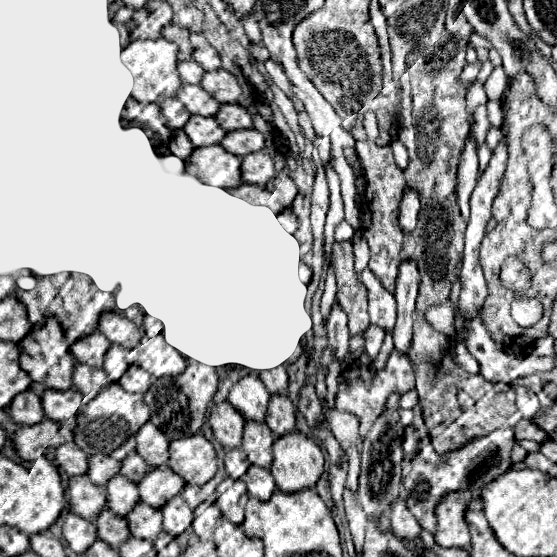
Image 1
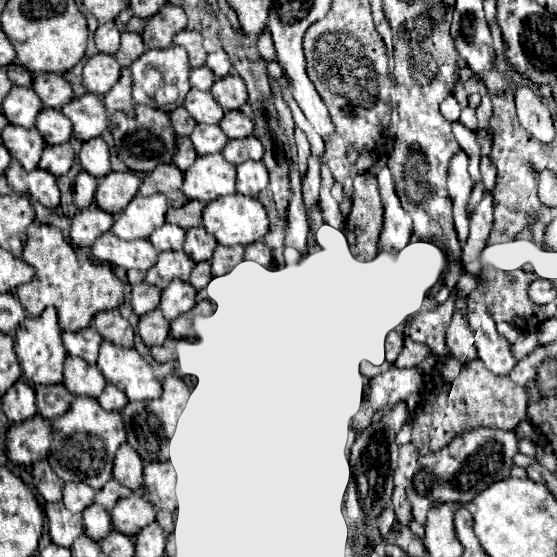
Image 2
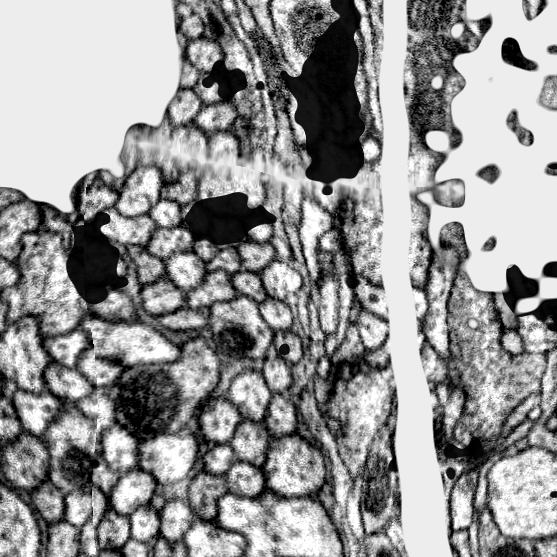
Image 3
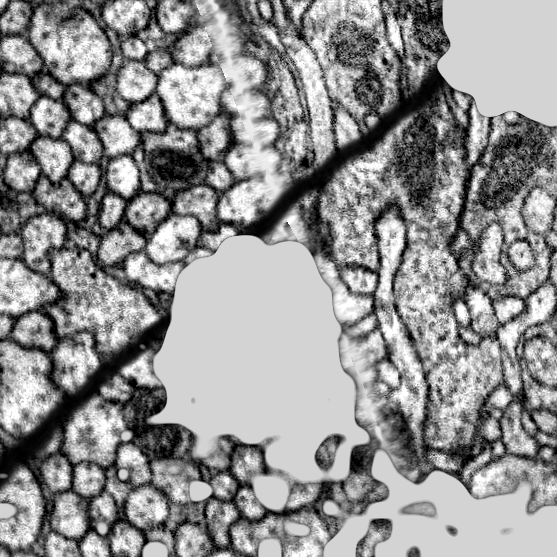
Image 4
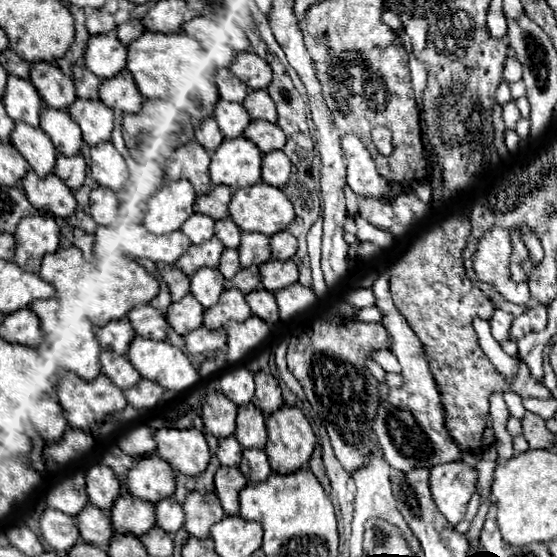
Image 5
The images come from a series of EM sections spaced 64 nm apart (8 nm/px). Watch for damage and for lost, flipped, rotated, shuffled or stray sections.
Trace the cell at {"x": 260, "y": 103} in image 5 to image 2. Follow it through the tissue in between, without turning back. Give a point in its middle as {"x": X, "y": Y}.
{"x": 235, "y": 124}

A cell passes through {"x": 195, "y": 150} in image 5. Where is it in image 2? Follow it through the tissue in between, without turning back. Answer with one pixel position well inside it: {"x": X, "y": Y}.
{"x": 166, "y": 179}

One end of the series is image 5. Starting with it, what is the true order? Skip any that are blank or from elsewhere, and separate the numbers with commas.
5, 4, 3, 1, 2

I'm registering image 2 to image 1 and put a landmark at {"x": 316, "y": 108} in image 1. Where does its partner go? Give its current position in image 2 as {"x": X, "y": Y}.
{"x": 318, "y": 116}

